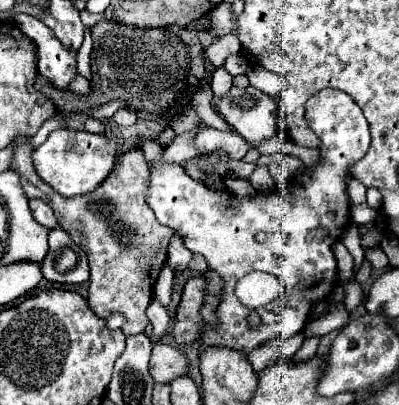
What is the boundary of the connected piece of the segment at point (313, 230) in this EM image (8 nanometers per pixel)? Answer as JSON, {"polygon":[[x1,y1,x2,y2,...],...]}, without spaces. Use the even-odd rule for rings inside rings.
{"polygon":[[325,88,321,92,317,92,315,96,311,96,307,100,307,122,309,128,321,138,321,162,315,168,307,168,291,186,291,192,257,192,253,198,249,200,237,200,229,190,211,190,207,188,203,182,197,182,193,178,187,176,187,172,181,168,181,164,175,162,161,162,163,156,163,146,151,138,143,138,139,136,139,148,145,154,145,160,149,164,149,186,145,192,147,204,151,206,151,210,155,212,157,220,163,226,173,228,185,242,185,246,191,252,203,254,209,268,215,270,223,282,225,282,225,294,223,294,223,302,217,308,217,318,219,318,219,328,211,328,209,324,203,326,203,334,201,334,201,348,205,346,225,346,225,348,233,348,239,350,243,354,249,354,253,348,257,348,259,344,267,342,273,336,285,334,285,336,293,336,297,334,309,320,311,316,311,308,321,302,327,300,329,292,337,286,339,276,337,276,337,260,333,254,333,244,337,242,337,238,341,236,341,232,349,226,351,216,349,216,349,198,347,198,347,168,349,164,355,164,355,160,361,160,367,154,369,148,369,124,361,112,361,108,357,106,357,102,343,90,335,90,335,88],[255,232,271,232,269,238,259,244,255,240],[249,272,269,272,273,274,281,284,283,290,279,294,279,298,275,302,271,302,273,306,269,308,257,308,257,310,249,310,245,304,239,302,239,298,235,296,235,284,239,278,243,278],[251,318,259,318,259,324,253,326]]}

